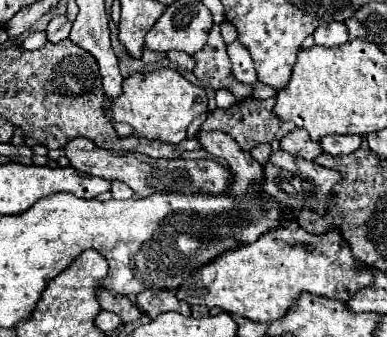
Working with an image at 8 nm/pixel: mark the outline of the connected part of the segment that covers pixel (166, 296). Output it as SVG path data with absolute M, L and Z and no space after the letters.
M143 291L137 295L137 305L143 309L143 313L149 319L155 319L159 313L165 311L177 311L183 315L189 315L189 305L185 301L179 301L173 291Z

